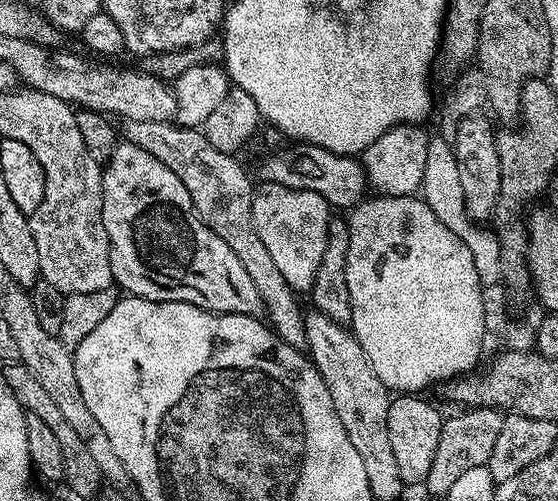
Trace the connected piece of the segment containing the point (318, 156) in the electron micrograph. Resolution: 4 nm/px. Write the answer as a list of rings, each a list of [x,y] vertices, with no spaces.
[[[294,143],[291,146],[291,149],[282,149],[275,157],[270,157],[263,163],[261,178],[263,182],[292,187],[300,191],[316,191],[316,195],[320,195],[338,211],[349,211],[363,200],[364,174],[361,160],[342,157],[339,153],[315,145]]]

